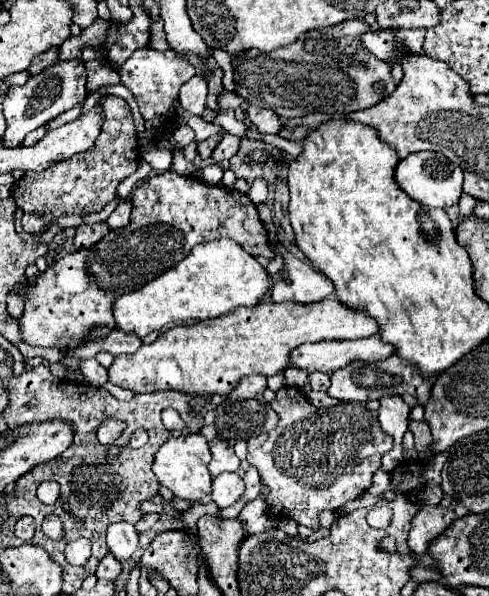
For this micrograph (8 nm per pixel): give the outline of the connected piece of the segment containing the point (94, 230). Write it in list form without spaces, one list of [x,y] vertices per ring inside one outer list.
[[[93,223],[93,225],[81,225],[77,227],[77,235],[75,235],[75,247],[77,249],[89,249],[91,245],[99,243],[105,235],[109,233],[107,223]]]

